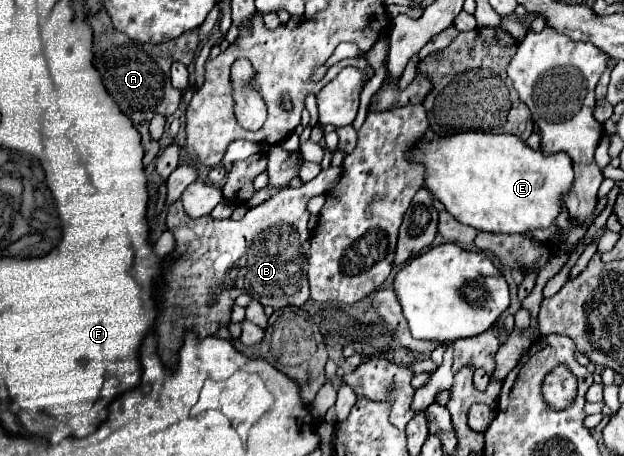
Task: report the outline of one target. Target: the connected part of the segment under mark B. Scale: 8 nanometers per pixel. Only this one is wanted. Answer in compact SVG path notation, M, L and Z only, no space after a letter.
M330 166L302 187L286 187L272 199L250 207L240 221L216 221L210 215L192 219L184 213L180 201L168 207L166 225L176 239L176 247L164 257L156 283L158 353L168 367L176 365L184 329L192 329L198 337L214 335L222 323L228 323L230 307L240 293L248 293L252 299L274 309L304 305L310 297L306 279L310 249L306 225L310 211L306 205L312 197L326 195L341 175L341 167Z

